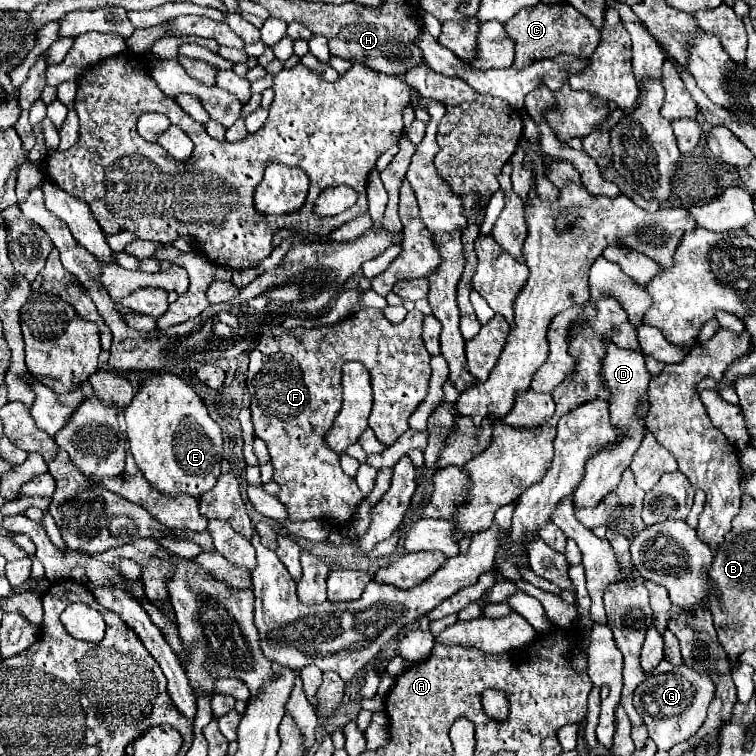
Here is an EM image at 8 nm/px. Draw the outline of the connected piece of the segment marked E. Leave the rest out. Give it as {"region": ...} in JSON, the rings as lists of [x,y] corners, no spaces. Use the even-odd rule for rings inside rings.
{"region":[[[171,372],[143,380],[125,410],[129,450],[151,486],[165,494],[191,494],[199,498],[217,482],[221,472],[221,428],[211,420],[199,394]]]}

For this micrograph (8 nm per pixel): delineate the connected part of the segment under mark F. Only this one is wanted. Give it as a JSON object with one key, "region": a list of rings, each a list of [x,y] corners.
{"region":[[[361,308],[353,316],[333,324],[319,328],[293,328],[287,330],[281,324],[271,326],[265,332],[255,350],[249,352],[249,370],[247,370],[247,390],[251,396],[251,420],[255,428],[255,436],[267,442],[271,464],[275,468],[273,480],[281,486],[279,500],[287,506],[291,522],[321,518],[321,520],[337,520],[339,524],[347,524],[353,518],[357,504],[363,500],[361,490],[355,480],[341,470],[339,456],[329,448],[325,436],[329,428],[333,428],[333,420],[341,408],[341,366],[345,360],[359,360],[371,372],[373,384],[373,410],[368,425],[385,446],[395,444],[395,440],[409,430],[407,420],[413,410],[423,402],[427,394],[427,382],[431,378],[429,360],[431,356],[425,352],[423,340],[423,314],[417,310],[407,312],[401,324],[391,324],[385,320],[383,312],[377,308]]]}

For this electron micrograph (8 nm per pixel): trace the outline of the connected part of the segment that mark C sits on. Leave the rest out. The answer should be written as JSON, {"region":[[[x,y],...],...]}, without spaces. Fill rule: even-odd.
{"region":[[[539,2],[533,8],[525,8],[517,12],[505,24],[507,36],[515,42],[515,62],[513,68],[525,68],[541,58],[553,58],[557,54],[575,54],[575,56],[591,56],[599,44],[599,32],[581,16],[569,2],[543,4]]]}

